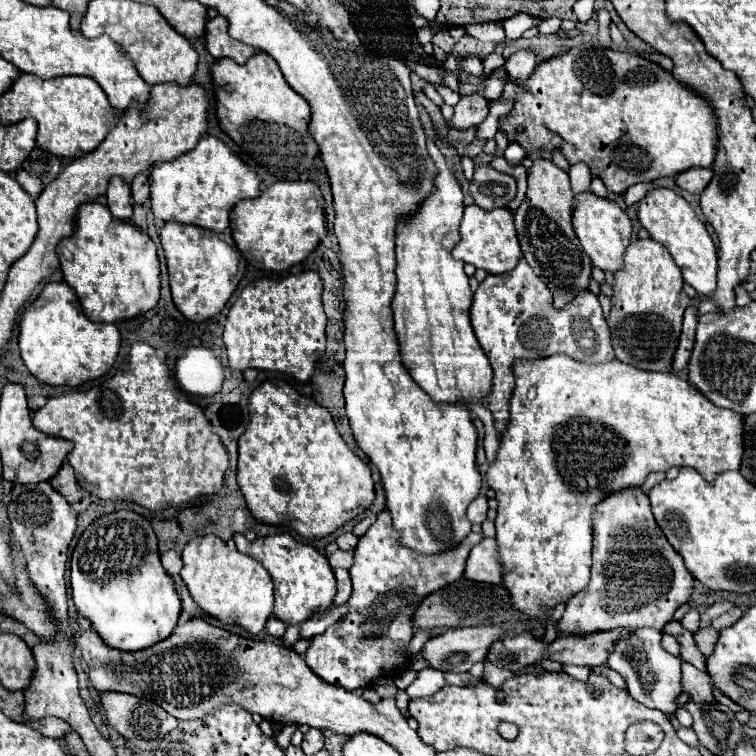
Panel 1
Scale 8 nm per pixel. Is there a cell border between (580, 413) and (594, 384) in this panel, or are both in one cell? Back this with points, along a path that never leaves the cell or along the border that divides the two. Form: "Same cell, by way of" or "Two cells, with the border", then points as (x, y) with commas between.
Same cell, by way of (579, 396)

